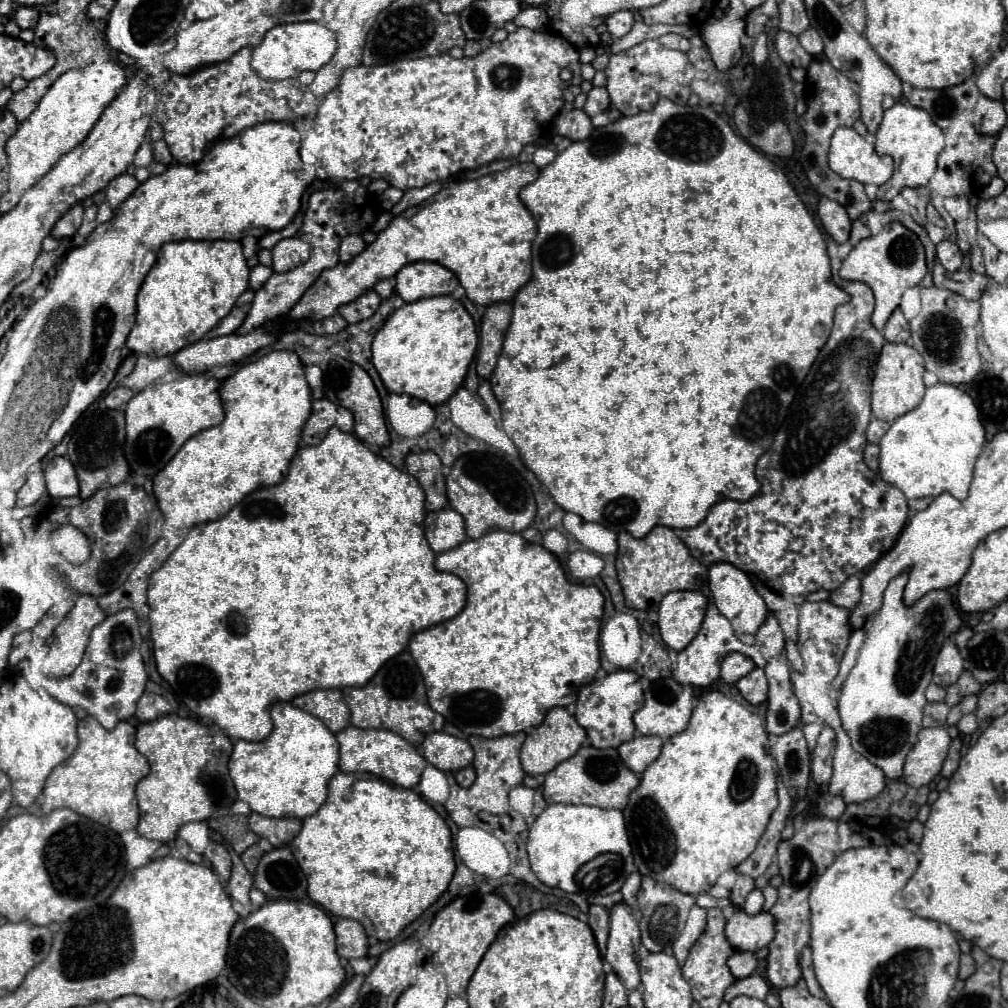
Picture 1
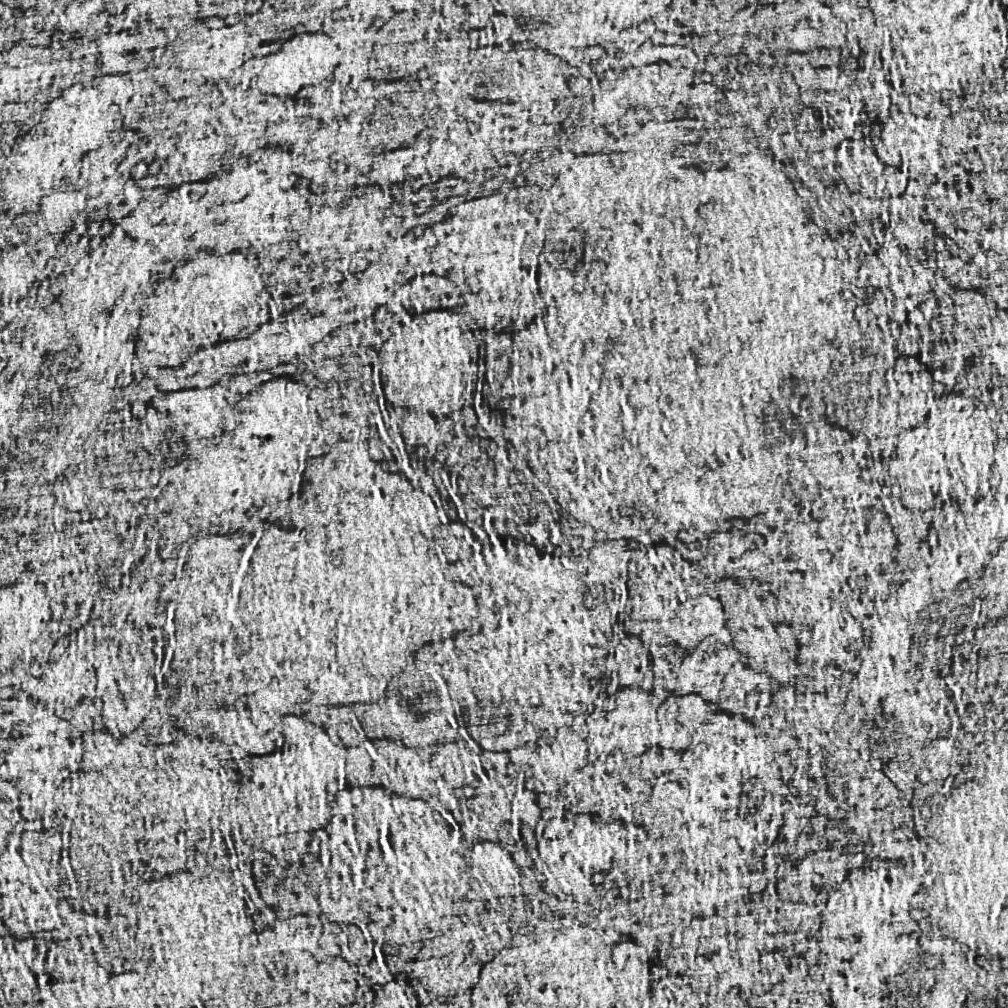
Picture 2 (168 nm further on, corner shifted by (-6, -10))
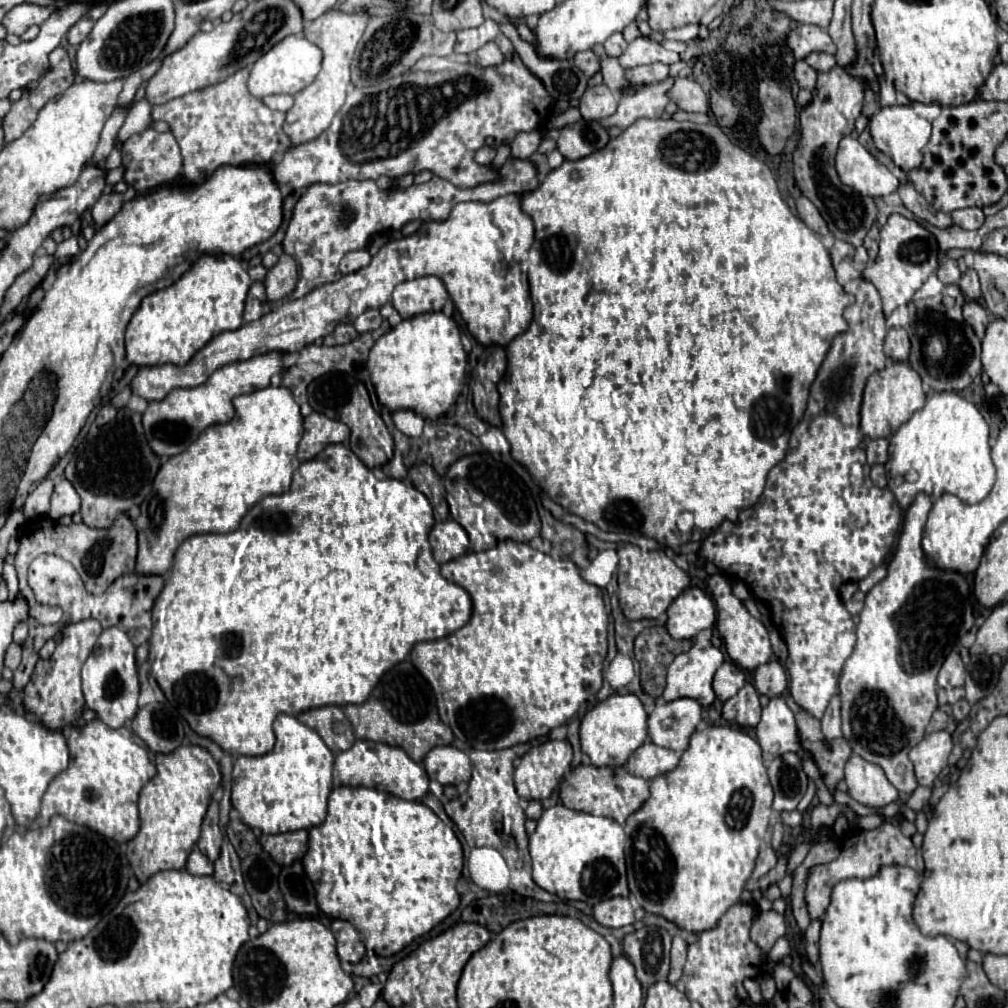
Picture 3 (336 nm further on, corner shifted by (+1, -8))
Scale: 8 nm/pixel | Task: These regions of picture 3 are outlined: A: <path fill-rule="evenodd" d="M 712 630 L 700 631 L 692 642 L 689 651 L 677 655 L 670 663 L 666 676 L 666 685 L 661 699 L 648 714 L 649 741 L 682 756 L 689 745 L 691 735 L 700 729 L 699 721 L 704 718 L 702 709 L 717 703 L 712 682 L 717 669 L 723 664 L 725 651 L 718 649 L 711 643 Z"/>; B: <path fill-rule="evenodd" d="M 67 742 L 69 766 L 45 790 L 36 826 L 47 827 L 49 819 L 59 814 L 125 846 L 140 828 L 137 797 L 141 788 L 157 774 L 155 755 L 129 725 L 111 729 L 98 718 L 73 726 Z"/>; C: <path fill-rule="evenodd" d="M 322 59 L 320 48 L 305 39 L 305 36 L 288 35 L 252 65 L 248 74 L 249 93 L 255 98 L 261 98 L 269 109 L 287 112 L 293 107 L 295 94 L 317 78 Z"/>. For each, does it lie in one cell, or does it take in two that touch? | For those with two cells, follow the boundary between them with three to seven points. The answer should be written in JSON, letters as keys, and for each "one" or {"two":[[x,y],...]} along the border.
{"A":{"two":[[661,699],[670,701],[682,697],[693,698],[703,708]]},"B":"one","C":{"two":[[293,96],[285,93],[276,93],[265,95],[261,98]]}}

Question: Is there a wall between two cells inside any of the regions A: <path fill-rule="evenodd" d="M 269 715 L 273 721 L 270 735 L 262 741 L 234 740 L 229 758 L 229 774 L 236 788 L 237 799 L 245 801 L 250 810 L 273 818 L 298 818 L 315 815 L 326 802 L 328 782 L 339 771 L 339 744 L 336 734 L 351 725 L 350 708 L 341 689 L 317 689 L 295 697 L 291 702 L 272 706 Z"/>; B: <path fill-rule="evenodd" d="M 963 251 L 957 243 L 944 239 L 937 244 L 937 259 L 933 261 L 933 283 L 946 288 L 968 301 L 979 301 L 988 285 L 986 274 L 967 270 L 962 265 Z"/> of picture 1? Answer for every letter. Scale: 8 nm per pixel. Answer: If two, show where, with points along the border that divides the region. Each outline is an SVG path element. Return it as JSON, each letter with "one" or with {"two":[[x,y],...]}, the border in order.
{"A":{"two":[[291,701],[295,706],[317,716],[335,734]]},"B":{"two":[[936,260],[950,272],[963,267]]}}

